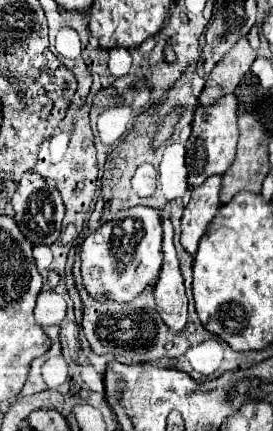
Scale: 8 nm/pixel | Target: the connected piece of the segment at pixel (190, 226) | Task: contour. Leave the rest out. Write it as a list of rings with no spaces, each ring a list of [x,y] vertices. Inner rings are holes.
[[[210,176],[202,188],[194,188],[190,202],[182,216],[182,246],[194,254],[198,248],[198,240],[202,238],[208,222],[220,208],[220,188],[222,176]]]

